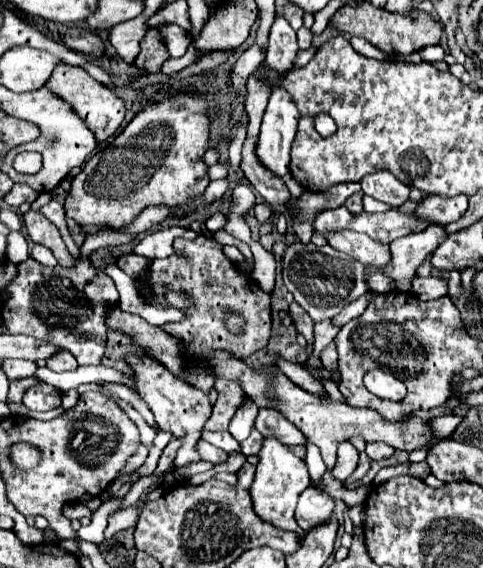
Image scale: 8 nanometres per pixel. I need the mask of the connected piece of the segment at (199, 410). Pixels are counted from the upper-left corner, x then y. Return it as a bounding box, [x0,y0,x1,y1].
[127,352,211,466]

